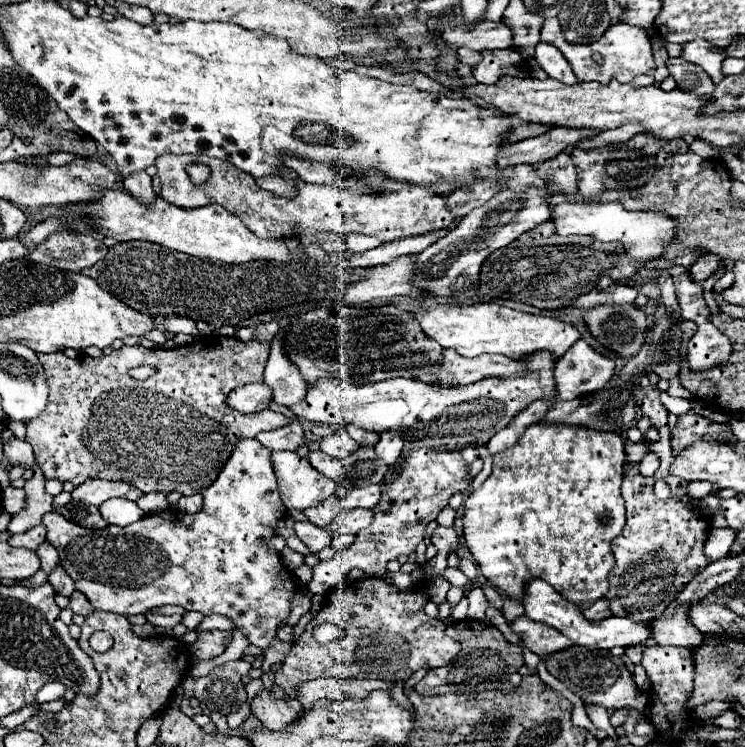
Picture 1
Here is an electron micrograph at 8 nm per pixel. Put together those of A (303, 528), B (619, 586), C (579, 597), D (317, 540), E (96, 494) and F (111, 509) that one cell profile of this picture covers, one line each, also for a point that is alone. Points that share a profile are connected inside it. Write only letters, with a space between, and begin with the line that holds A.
A D
B
C
E
F

